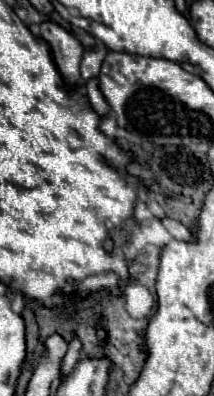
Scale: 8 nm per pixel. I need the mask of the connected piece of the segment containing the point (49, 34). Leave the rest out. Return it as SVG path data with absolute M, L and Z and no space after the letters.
M50 20L40 24L40 36L50 44L52 56L56 60L60 74L68 82L76 84L80 76L78 68L80 68L80 60L84 54L84 46L70 32L66 32L60 24L50 22Z

